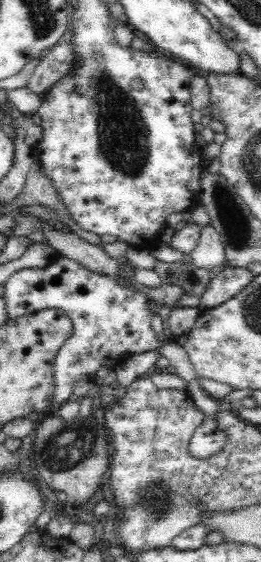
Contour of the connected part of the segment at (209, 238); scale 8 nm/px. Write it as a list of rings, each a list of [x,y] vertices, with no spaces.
[[[211,223],[200,226],[198,244],[190,257],[193,265],[201,269],[219,269],[223,265],[225,248]]]

